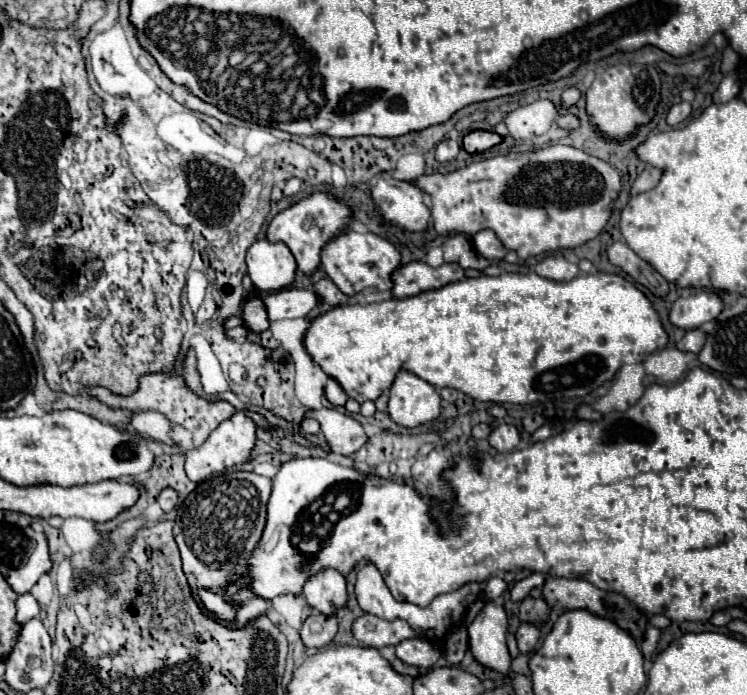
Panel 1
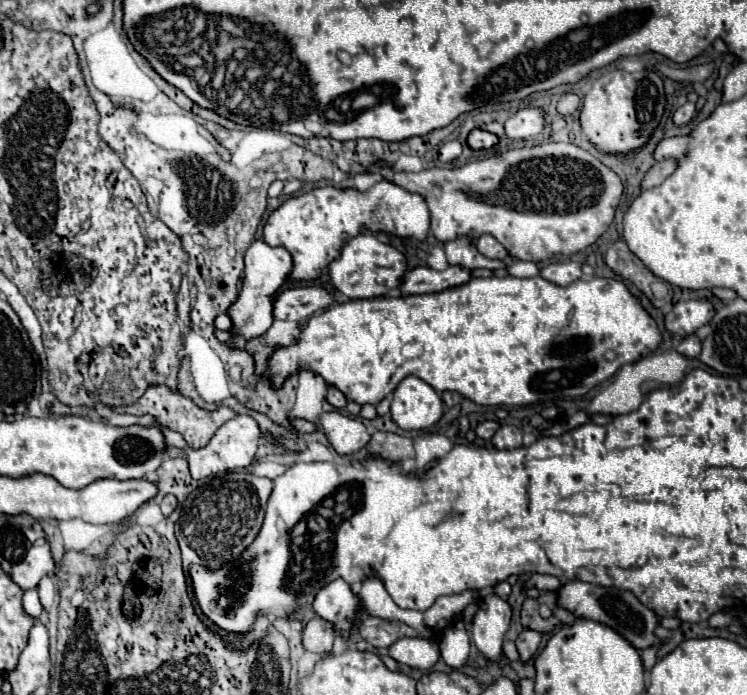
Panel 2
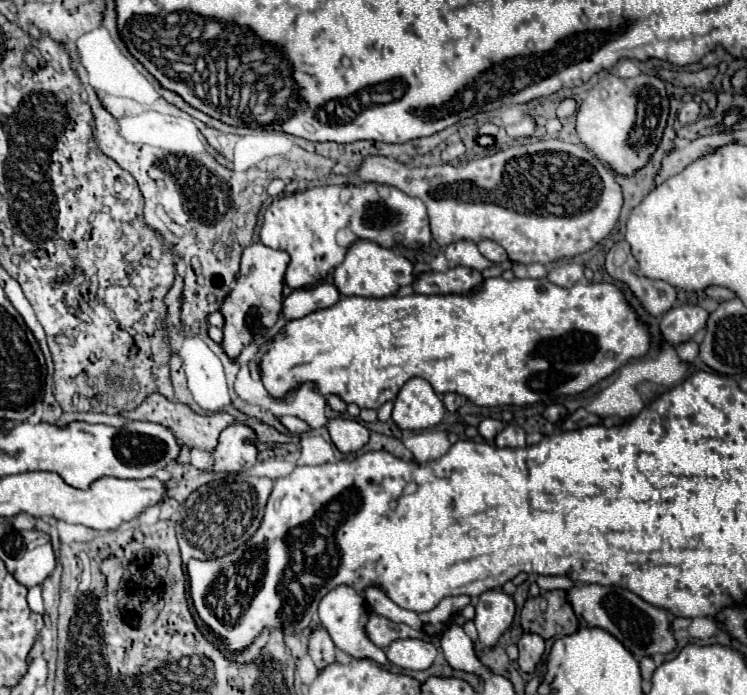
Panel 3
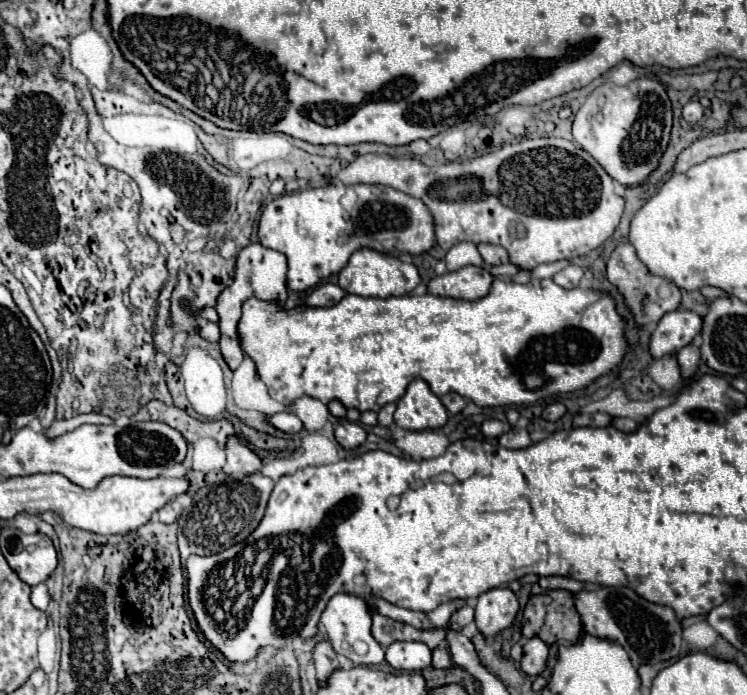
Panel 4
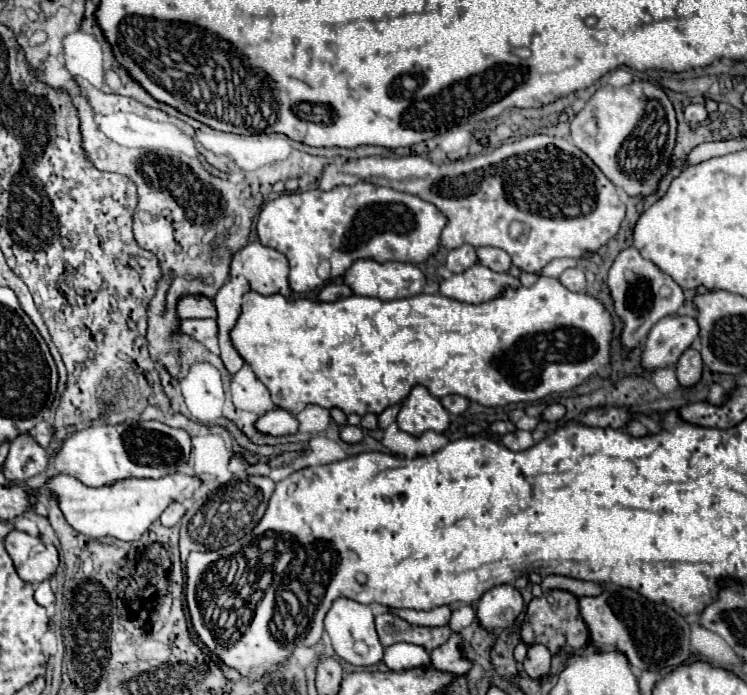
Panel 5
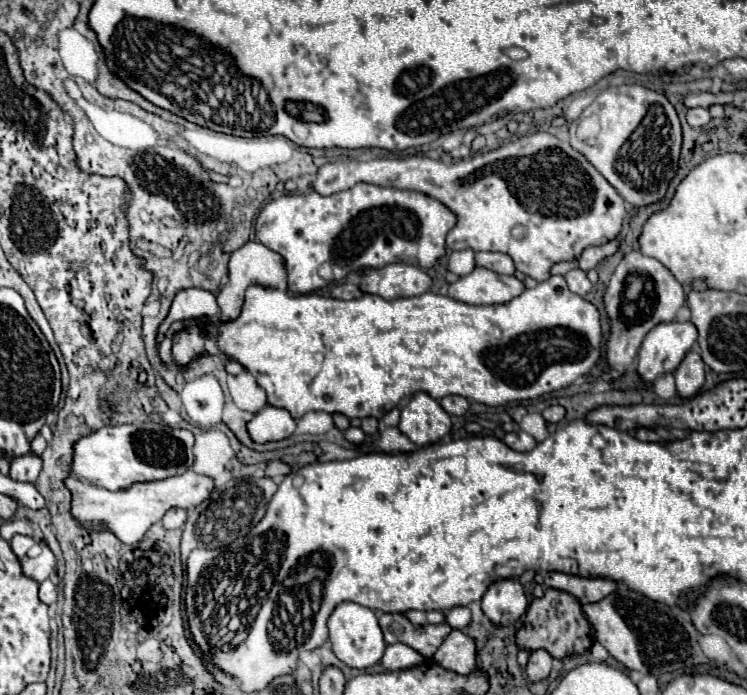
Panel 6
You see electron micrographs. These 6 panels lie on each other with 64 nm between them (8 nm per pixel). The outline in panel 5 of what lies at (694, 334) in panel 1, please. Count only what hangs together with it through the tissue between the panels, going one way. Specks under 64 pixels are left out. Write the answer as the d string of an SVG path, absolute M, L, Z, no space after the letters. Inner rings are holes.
M688 348L680 360L676 362L676 376L678 376L678 382L680 386L684 388L690 388L694 384L700 382L700 376L702 376L702 358L700 358L700 352L696 352L694 348Z

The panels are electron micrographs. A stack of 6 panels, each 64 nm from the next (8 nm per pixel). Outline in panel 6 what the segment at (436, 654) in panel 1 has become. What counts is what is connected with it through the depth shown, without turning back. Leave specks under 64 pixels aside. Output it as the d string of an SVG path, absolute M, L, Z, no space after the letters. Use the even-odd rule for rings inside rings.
M390 644L382 656L382 666L386 670L404 670L420 664L424 658L406 644Z

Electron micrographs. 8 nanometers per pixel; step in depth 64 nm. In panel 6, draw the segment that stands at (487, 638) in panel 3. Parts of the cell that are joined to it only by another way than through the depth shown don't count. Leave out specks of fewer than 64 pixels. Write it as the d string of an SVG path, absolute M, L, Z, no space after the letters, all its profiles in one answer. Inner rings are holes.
M498 580L490 584L484 598L482 610L496 626L514 624L528 608L524 586L518 580Z

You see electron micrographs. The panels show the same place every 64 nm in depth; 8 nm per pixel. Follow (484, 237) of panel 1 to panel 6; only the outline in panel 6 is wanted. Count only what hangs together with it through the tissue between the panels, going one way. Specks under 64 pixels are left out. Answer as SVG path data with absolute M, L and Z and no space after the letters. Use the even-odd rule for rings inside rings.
M476 252L476 266L488 268L498 274L506 274L506 276L514 276L514 270L516 270L512 258L500 252Z

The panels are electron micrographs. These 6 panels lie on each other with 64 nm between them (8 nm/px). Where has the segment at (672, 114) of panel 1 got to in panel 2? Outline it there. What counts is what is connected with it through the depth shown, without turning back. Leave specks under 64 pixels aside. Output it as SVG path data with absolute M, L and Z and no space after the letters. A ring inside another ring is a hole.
M686 102L684 106L680 106L676 112L674 112L674 124L676 126L684 126L688 124L696 114L696 104L694 102Z

